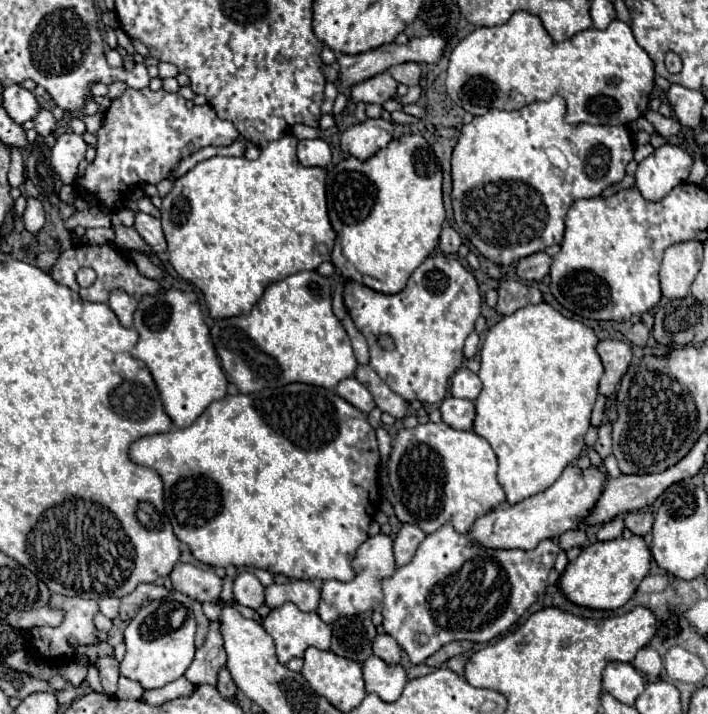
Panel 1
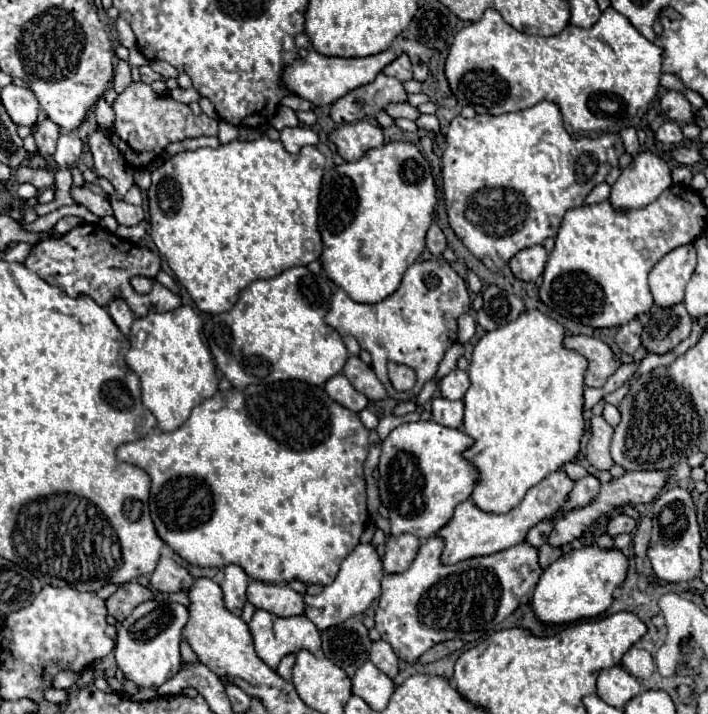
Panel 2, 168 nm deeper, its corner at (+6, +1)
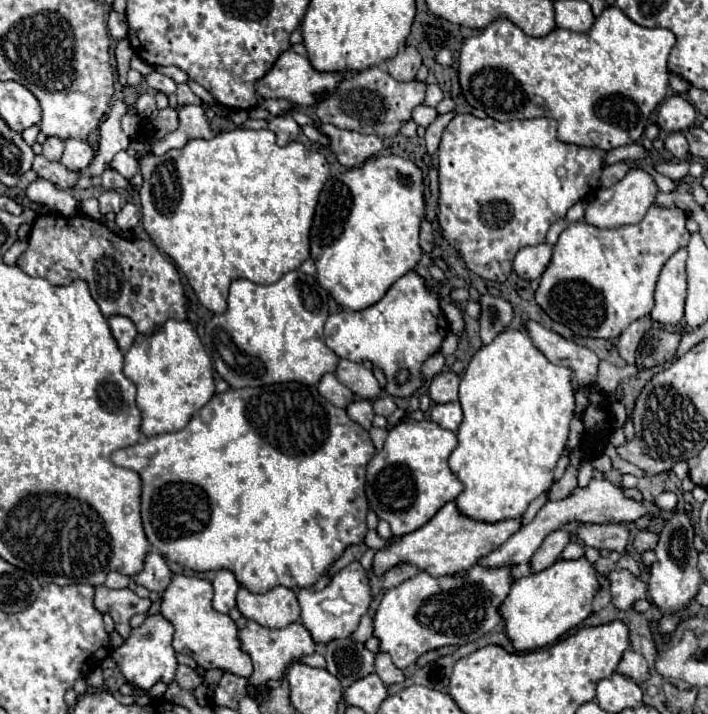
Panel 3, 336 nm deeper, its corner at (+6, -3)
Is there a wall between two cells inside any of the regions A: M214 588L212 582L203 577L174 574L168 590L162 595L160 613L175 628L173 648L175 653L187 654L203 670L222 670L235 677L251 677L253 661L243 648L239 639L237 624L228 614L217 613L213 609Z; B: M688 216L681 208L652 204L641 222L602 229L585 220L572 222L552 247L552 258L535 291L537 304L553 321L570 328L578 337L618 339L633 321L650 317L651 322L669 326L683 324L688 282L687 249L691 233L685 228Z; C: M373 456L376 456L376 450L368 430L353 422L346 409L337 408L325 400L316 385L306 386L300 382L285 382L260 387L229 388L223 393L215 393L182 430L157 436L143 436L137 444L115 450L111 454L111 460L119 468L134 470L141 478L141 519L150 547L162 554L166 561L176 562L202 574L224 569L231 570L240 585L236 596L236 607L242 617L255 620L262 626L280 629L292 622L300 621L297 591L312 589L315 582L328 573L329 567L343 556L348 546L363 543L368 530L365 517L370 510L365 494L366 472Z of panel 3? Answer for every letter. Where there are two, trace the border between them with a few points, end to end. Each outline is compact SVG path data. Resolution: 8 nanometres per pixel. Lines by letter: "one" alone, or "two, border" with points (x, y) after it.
A: one
B: two, border (685, 248), (679, 248), (662, 265), (654, 286), (653, 306), (649, 315)
C: two, border (240, 587), (246, 587), (254, 593), (263, 593), (276, 585), (285, 585), (296, 592)

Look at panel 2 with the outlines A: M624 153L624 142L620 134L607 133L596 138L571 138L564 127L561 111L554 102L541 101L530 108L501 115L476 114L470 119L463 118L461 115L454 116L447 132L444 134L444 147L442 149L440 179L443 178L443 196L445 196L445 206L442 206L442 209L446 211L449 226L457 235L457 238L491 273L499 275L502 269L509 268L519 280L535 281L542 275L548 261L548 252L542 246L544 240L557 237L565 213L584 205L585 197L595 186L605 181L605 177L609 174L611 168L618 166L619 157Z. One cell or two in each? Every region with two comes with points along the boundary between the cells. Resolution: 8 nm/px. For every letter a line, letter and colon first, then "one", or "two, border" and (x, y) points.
A: two, border (541, 245), (535, 244), (524, 247), (507, 263), (507, 267)

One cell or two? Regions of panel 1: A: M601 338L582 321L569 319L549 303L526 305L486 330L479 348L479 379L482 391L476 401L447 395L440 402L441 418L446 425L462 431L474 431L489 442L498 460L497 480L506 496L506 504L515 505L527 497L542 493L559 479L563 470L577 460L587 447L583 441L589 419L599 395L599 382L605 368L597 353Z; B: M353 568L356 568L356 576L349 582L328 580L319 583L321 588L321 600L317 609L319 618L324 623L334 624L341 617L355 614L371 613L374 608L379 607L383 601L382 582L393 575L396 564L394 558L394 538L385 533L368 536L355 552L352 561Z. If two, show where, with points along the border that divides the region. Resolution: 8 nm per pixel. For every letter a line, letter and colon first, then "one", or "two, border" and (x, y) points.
A: two, border (474, 401), (475, 416), (472, 430)
B: one

